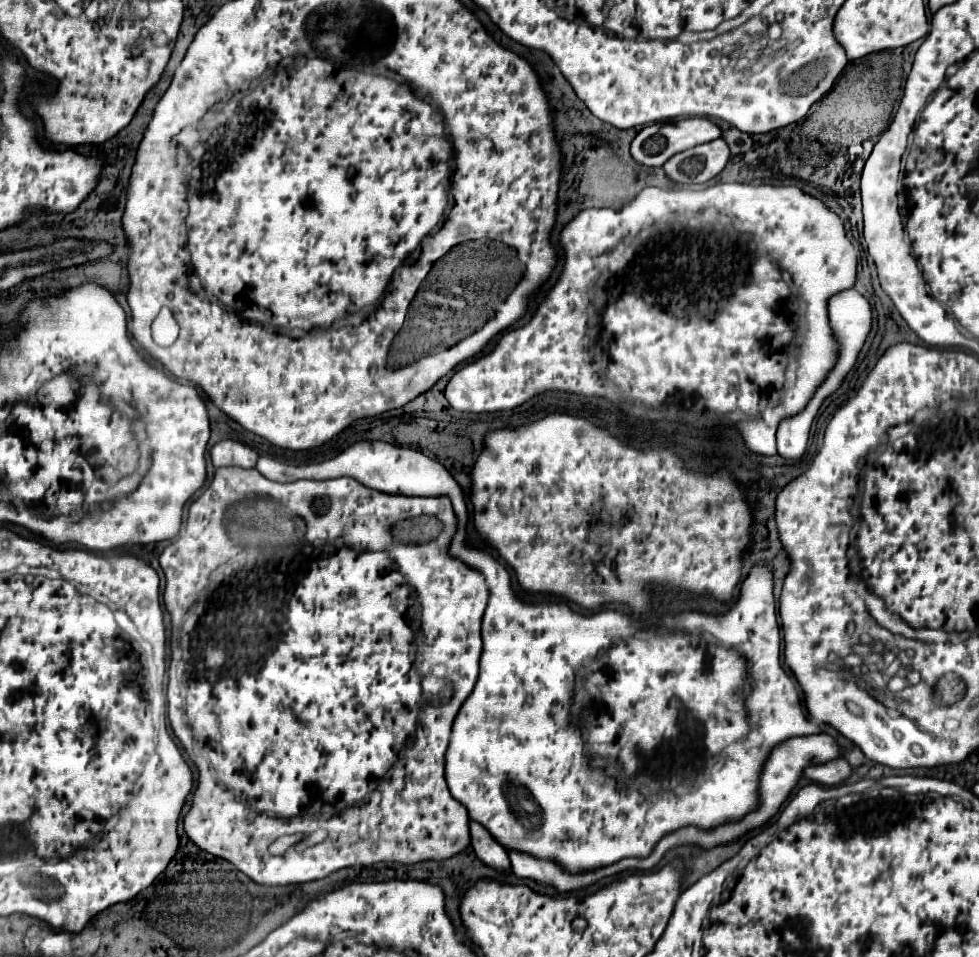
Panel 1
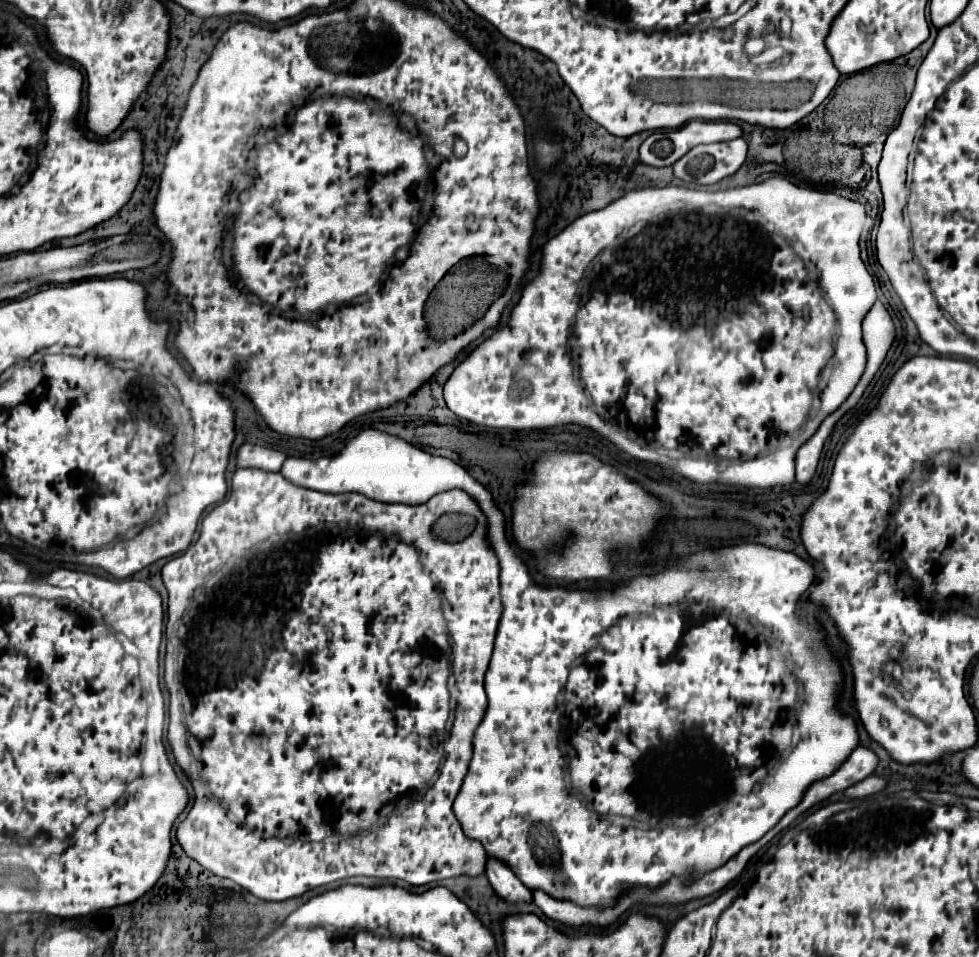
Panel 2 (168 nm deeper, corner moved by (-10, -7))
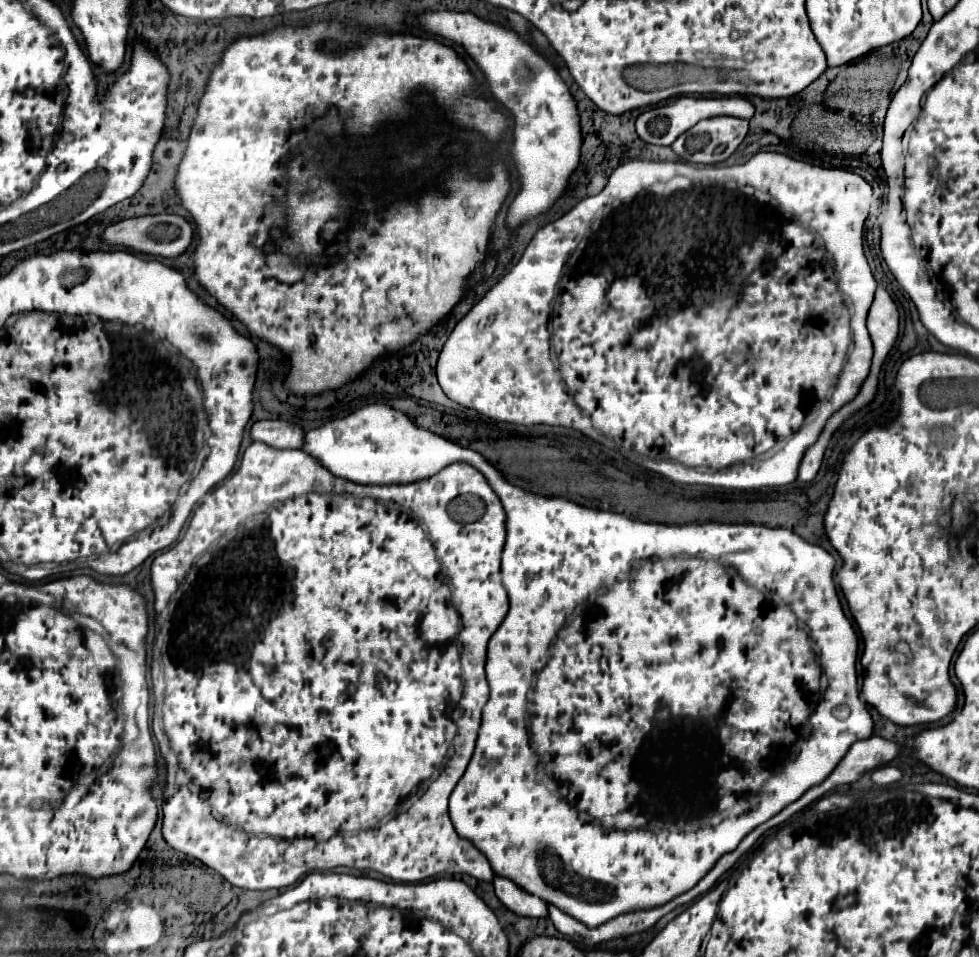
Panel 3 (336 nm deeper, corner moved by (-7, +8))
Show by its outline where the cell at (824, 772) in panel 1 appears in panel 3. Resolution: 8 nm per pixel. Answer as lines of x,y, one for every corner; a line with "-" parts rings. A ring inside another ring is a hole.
884,765
876,771
872,771
872,781
876,785
890,785
890,783
896,783
902,779
902,771
894,765

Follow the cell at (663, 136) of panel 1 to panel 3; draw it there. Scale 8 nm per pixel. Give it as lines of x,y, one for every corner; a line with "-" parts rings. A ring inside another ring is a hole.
674,97
666,105
644,109
636,119
636,131
642,141
654,143
654,145
672,145
672,141
688,131
692,125
696,125
700,119
716,117
716,115
732,115
750,119
754,115
754,105
746,97

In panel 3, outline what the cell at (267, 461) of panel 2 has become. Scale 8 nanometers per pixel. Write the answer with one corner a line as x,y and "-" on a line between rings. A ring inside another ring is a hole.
256,421
252,425
252,439
276,449
300,449
304,445
304,429
292,421

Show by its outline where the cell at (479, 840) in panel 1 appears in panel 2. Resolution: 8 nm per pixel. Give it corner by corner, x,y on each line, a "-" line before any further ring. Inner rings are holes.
487,856
487,868
485,874
495,888
495,892
505,898
507,902
521,902
521,900
531,900
531,890
523,888
521,880
515,876
515,872
497,858

